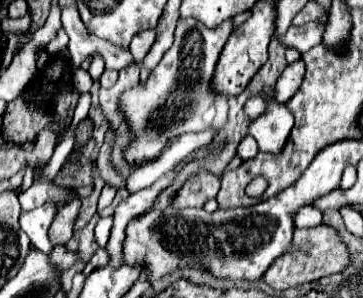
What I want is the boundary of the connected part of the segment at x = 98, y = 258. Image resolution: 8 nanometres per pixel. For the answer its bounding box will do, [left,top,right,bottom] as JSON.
[83,248,109,276]

